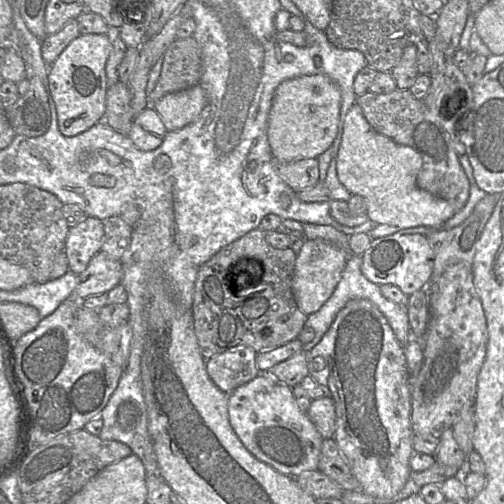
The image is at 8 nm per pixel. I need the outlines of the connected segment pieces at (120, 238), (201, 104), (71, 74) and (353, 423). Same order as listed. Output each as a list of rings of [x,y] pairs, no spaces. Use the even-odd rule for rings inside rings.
[[[112,216],[102,221],[104,221],[105,239],[101,252],[113,259],[120,259],[131,243],[133,227],[120,216]]]
[[[201,85],[169,93],[150,104],[160,116],[167,132],[179,130],[195,121],[207,105],[208,99]]]
[[[80,34],[49,66],[49,92],[58,114],[60,132],[73,137],[104,119],[107,76],[106,62],[112,48],[107,34]]]
[[[355,299],[349,301],[345,307],[337,314],[329,330],[325,333],[321,341],[310,351],[306,352],[307,367],[309,375],[312,376],[326,391],[326,396],[331,398],[336,413],[336,429],[334,439],[339,449],[348,463],[353,475],[360,484],[360,490],[378,499],[379,501],[395,501],[396,495],[410,479],[411,468],[409,460],[412,455],[413,431],[411,428],[411,395],[410,395],[410,371],[404,353],[404,348],[399,344],[395,334],[388,323],[386,317],[378,307],[367,299]]]

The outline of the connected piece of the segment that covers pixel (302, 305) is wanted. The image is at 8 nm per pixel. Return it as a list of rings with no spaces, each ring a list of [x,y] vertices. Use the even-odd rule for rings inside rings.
[[[323,239],[306,240],[297,254],[292,290],[298,307],[307,315],[318,311],[333,294],[348,260],[347,254]]]

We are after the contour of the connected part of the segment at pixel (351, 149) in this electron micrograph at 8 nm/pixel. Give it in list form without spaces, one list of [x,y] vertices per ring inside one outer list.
[[[357,102],[350,108],[345,118],[336,166],[341,184],[352,195],[360,195],[365,199],[366,215],[376,224],[402,228],[441,226],[456,213],[448,201],[418,187],[416,177],[422,166],[420,154],[410,146],[397,144],[390,138],[375,132]]]

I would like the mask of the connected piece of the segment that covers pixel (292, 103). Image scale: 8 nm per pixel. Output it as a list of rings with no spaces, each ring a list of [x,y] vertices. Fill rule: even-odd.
[[[324,74],[283,81],[275,90],[268,116],[267,137],[276,162],[290,163],[318,158],[329,149],[338,133],[341,93]]]

